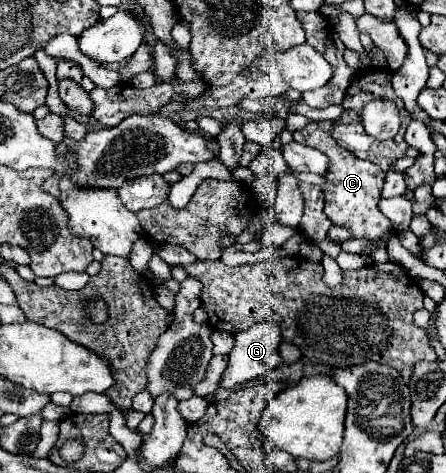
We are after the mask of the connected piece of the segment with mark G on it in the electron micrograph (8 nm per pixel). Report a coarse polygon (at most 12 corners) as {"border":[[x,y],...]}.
{"border":[[259,322],[235,334],[221,386],[281,364],[281,326]]}

